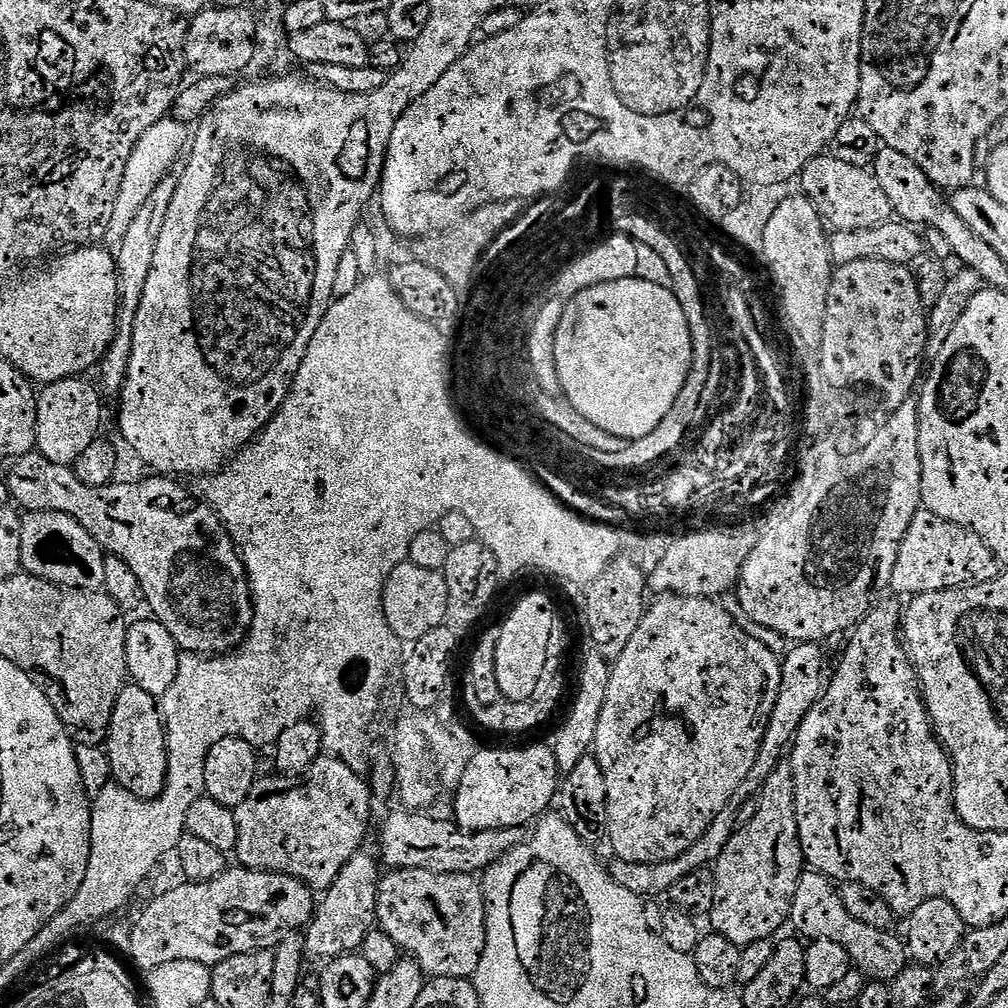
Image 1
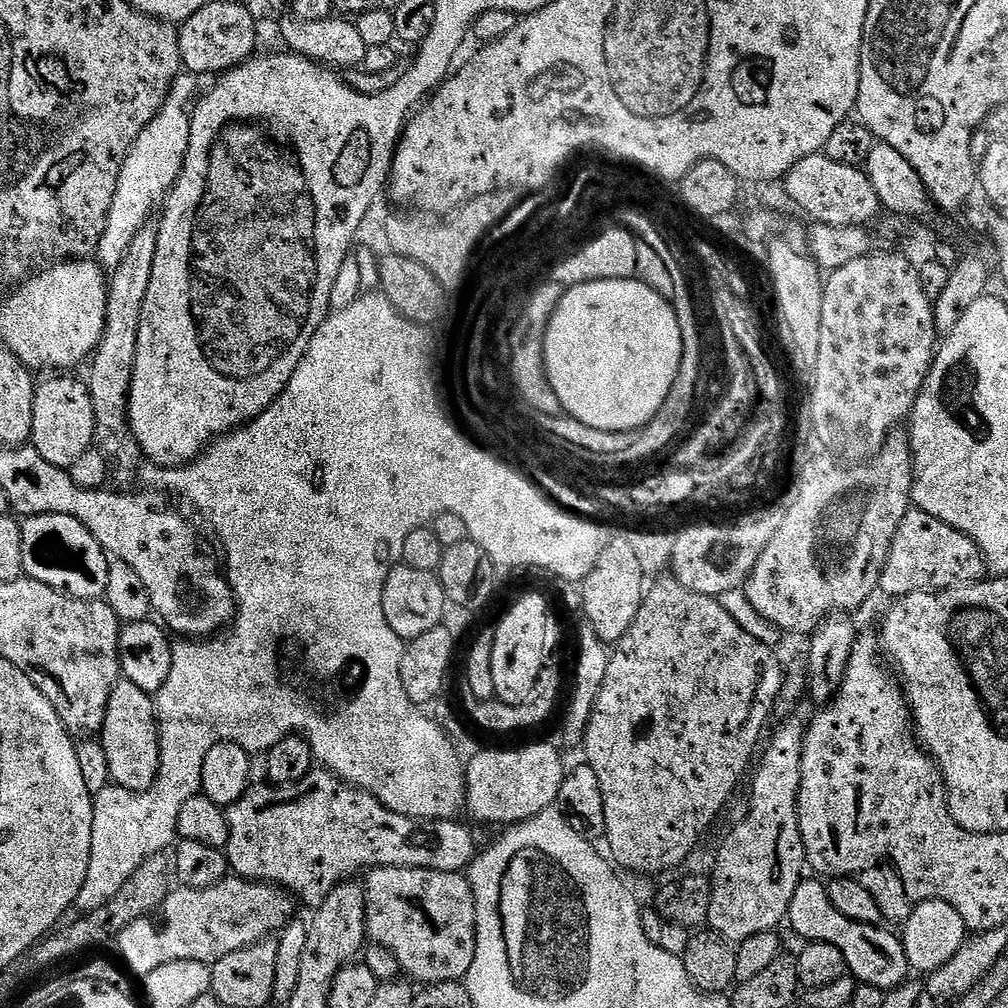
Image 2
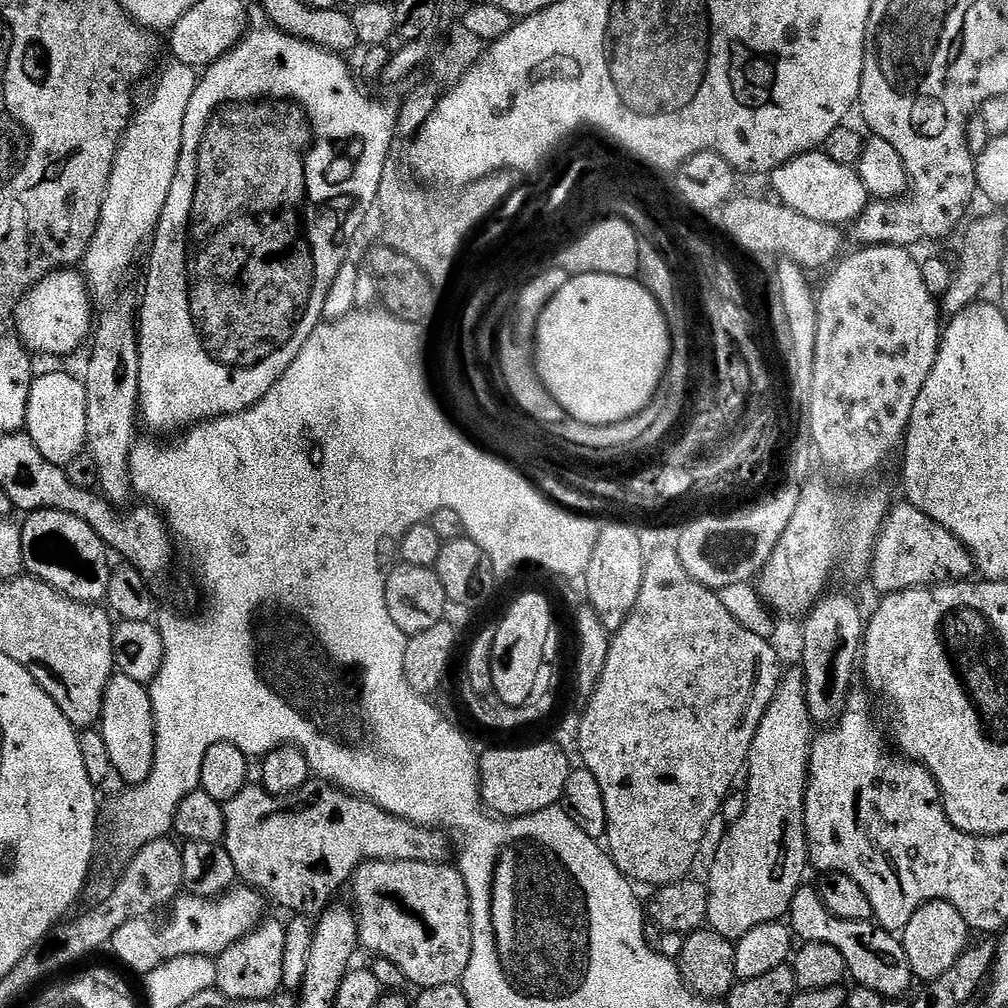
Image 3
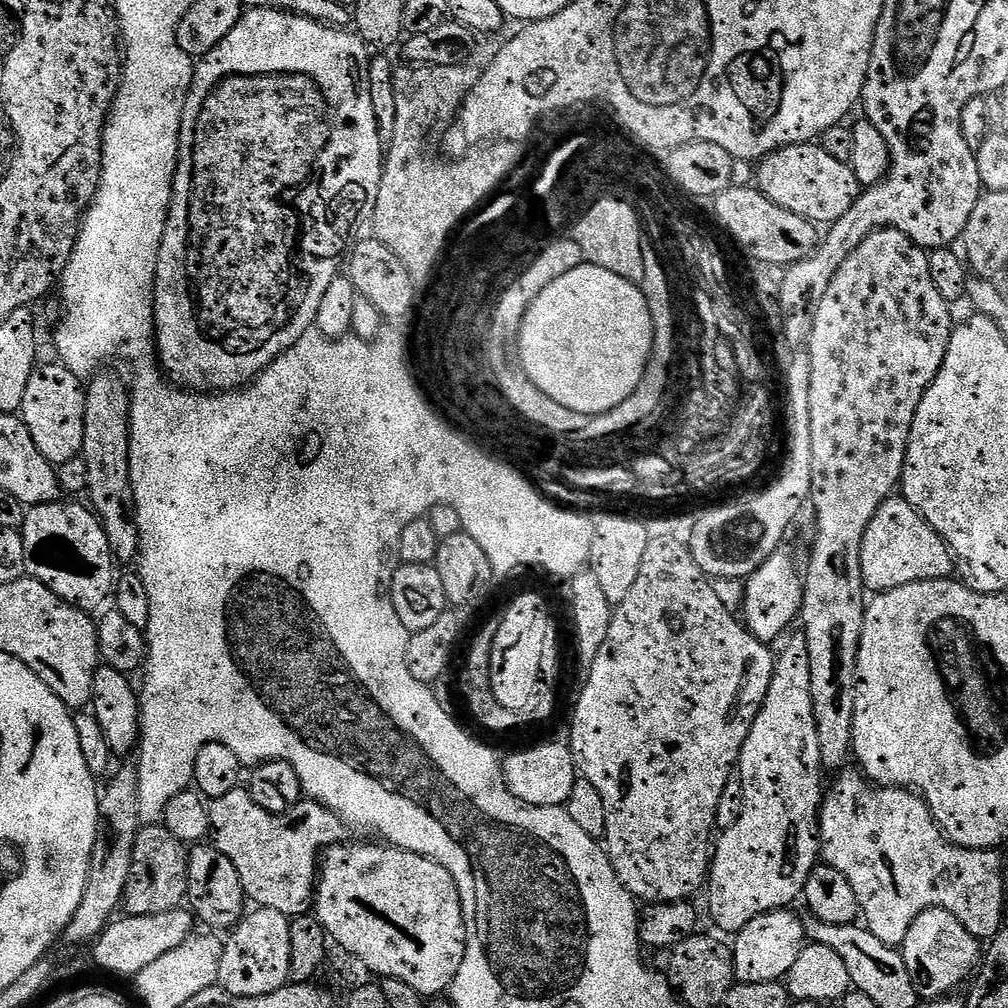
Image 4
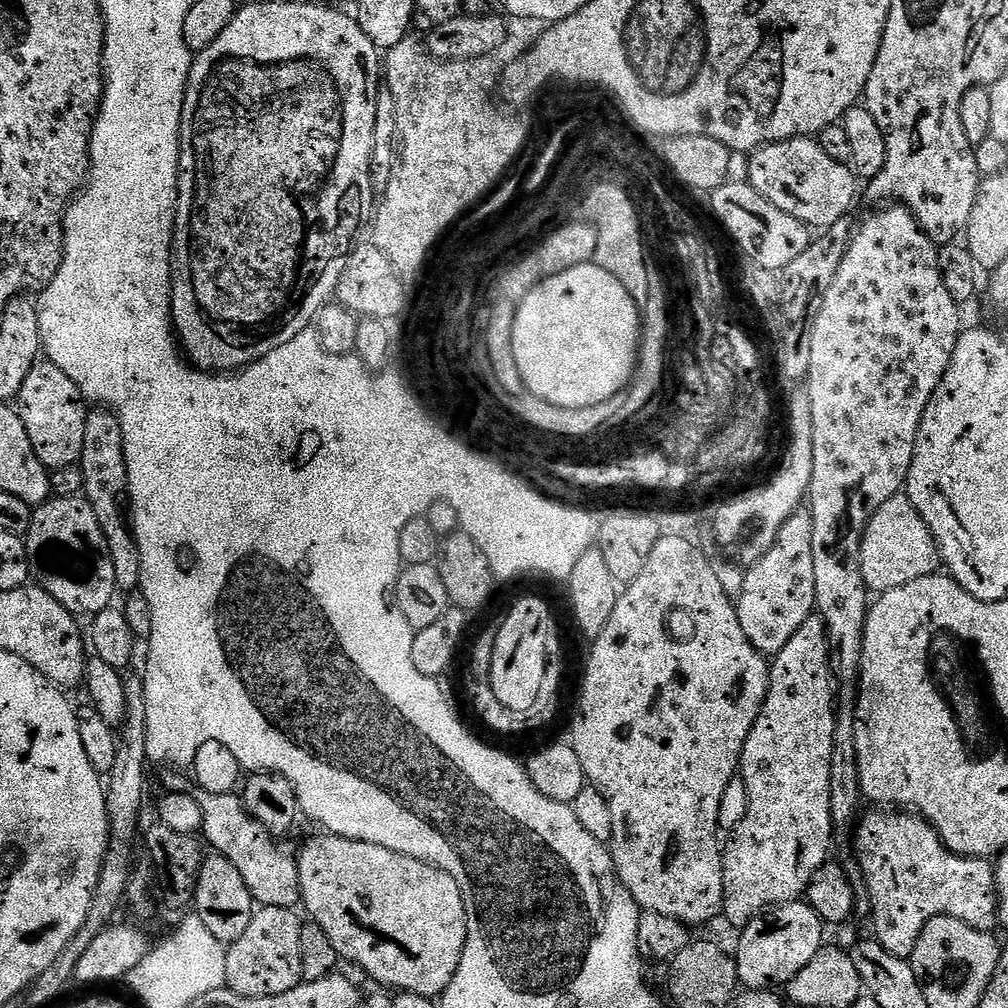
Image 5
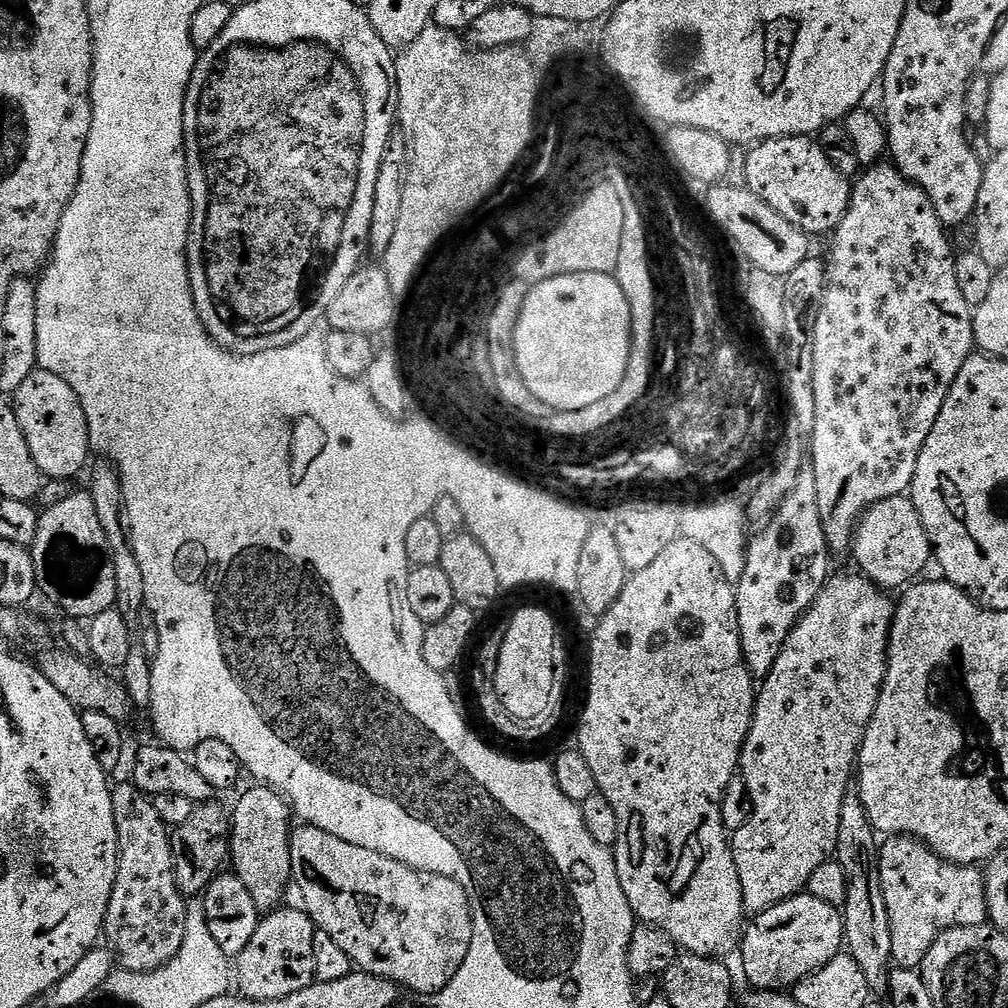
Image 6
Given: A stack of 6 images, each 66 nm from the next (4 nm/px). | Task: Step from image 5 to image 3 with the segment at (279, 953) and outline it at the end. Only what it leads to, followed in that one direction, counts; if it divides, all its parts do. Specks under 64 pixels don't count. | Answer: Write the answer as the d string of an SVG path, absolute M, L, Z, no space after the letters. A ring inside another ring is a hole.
M271 918L256 925L251 932L233 942L226 951L215 957L215 987L232 1000L265 1000L277 995L284 984L286 969L286 927Z

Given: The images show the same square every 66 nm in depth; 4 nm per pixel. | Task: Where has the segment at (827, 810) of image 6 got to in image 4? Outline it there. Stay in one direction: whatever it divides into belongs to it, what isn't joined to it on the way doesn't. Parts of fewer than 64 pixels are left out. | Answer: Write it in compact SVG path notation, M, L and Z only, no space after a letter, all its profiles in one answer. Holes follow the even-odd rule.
M788 648L779 653L776 669L764 699L764 705L750 726L750 734L740 751L738 777L744 791L744 805L740 817L729 828L719 833L720 841L715 841L710 856L710 871L706 881L708 892L708 912L712 920L724 932L735 934L763 912L775 912L792 906L801 899L804 883L808 877L809 865L804 865L808 852L800 848L800 824L813 823L818 812L818 800L811 796L816 784L812 772L804 761L807 748L819 749L820 735L816 725L816 715L812 705L812 679L808 669L805 649Z

